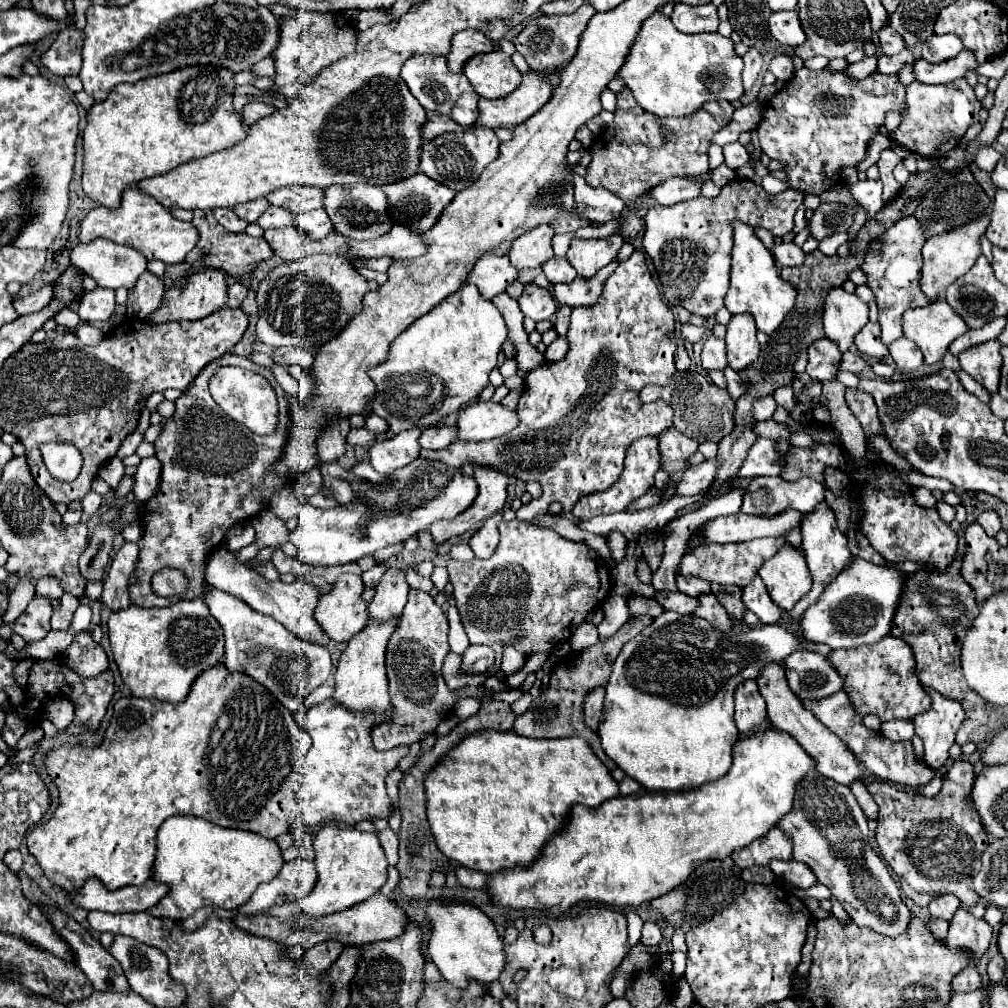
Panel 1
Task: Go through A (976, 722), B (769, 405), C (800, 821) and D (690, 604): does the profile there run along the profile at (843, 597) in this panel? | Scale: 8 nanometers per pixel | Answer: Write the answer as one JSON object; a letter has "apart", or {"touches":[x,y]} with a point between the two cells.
{"A":{"touches":[898,604]},"B":"apart","C":"apart","D":"apart"}

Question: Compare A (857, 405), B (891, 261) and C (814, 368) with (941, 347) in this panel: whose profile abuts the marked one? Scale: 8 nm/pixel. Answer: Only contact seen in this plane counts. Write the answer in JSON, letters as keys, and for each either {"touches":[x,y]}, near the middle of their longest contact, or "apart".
{"A":"apart","B":{"touches":[913,307]},"C":"apart"}

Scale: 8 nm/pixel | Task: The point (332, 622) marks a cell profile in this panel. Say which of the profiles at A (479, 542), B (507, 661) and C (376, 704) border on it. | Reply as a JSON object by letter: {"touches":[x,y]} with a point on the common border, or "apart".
{"A":"apart","B":"apart","C":{"touches":[356,634]}}

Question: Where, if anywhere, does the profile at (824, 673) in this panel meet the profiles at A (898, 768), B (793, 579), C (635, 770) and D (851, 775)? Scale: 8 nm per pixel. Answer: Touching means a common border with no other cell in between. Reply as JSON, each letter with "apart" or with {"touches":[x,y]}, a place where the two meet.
{"A":{"touches":[823,697]},"B":"apart","C":{"touches":[803,649]},"D":{"touches":[790,687]}}

